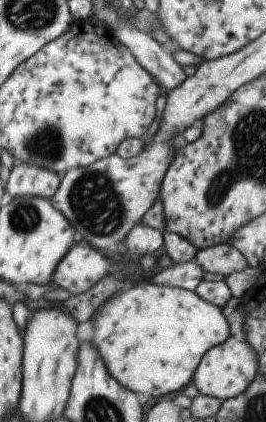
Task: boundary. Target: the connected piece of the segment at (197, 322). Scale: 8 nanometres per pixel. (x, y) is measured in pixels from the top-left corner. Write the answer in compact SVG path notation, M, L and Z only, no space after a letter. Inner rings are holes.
M145 278L131 285L129 289L122 288L106 298L93 310L89 322L93 331L89 342L97 348L99 358L107 368L107 374L123 388L151 398L172 396L182 390L190 383L203 353L221 344L229 336L229 324L221 308L207 304L194 291L155 286Z

